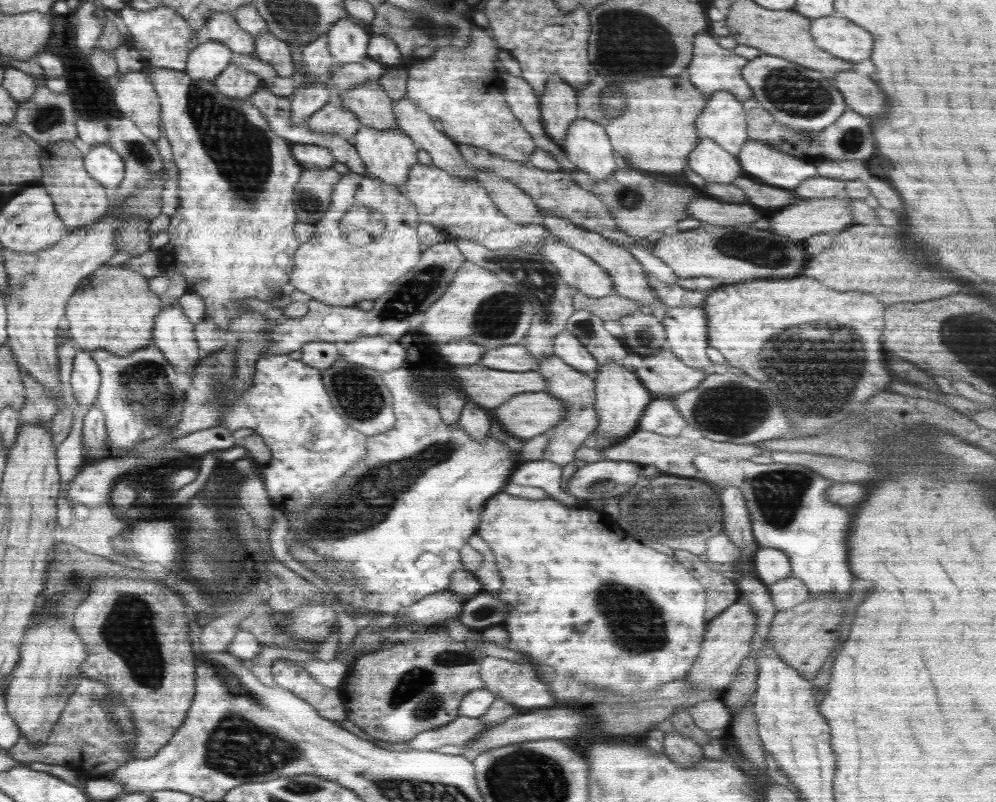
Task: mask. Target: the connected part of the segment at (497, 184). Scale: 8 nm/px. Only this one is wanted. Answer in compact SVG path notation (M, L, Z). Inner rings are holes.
M476 170L476 180L486 189L493 203L514 222L518 224L542 225L541 211L523 190L518 186L484 170Z

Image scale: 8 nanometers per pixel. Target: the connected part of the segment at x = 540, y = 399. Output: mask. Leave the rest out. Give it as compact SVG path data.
M547 392L512 396L488 414L517 442L550 431L566 415L566 406Z

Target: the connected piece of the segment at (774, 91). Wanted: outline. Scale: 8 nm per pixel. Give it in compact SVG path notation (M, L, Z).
M764 54L741 70L741 75L752 89L758 106L767 110L778 123L786 124L794 132L817 132L834 123L845 104L842 94L832 86L832 80L824 78L817 70L788 61L787 59Z

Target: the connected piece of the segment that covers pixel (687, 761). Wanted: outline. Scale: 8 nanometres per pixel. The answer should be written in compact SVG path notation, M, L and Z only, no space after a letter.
M676 731L666 733L663 746L665 756L682 769L694 767L704 758L701 746Z

